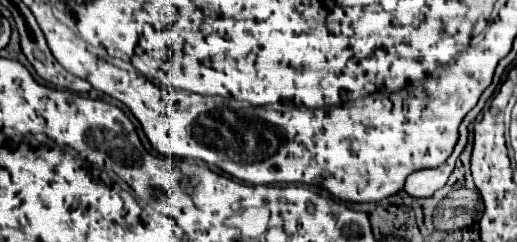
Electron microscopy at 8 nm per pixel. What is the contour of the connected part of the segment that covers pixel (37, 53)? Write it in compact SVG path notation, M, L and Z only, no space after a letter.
M35 36L35 40L31 40L31 66L45 82L53 84L55 88L63 88L63 90L71 90L71 92L89 92L91 90L91 84L87 80L77 78L71 72L67 72L51 56L45 36Z

